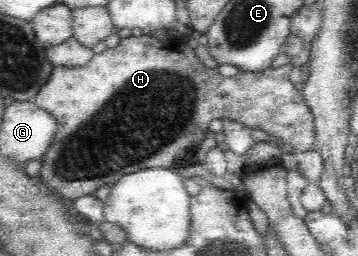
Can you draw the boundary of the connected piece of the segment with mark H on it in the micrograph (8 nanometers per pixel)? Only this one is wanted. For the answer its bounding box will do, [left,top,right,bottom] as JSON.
[35,34,315,198]

